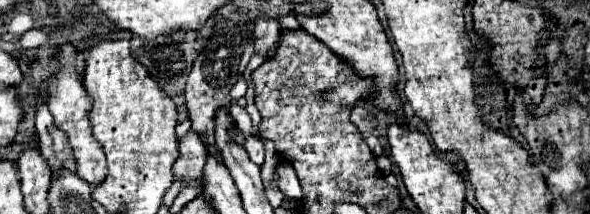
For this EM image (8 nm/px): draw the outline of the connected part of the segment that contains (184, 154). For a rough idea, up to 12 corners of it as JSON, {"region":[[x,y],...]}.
{"region":[[194,131],[178,141],[174,177],[202,177],[206,149]]}

